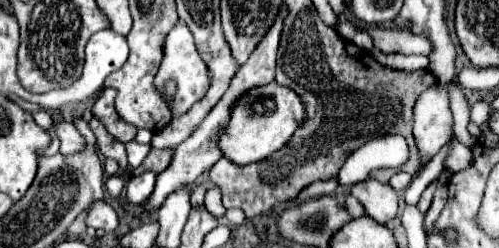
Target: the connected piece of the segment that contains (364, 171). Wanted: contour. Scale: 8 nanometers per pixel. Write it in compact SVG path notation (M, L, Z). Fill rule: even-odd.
M394 134L374 137L370 143L364 143L356 149L338 173L338 183L350 187L362 179L368 179L370 171L384 167L400 167L408 161L410 149L403 136Z

